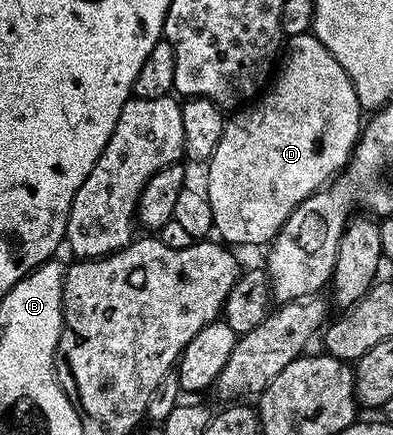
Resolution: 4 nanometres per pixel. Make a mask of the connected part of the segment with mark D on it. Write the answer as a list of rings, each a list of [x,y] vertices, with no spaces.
[[[312,32],[288,38],[283,49],[283,60],[280,62],[271,84],[256,98],[253,107],[253,110],[249,110],[249,107],[242,108],[226,120],[223,127],[223,139],[219,139],[219,147],[215,147],[211,159],[207,163],[209,174],[205,177],[205,185],[203,184],[203,192],[209,196],[211,203],[211,215],[216,236],[229,247],[238,247],[237,245],[268,246],[291,215],[291,211],[295,211],[295,207],[299,207],[299,203],[303,203],[303,199],[307,199],[312,193],[316,193],[318,189],[328,185],[349,164],[349,157],[353,154],[353,148],[357,146],[357,138],[360,137],[363,128],[363,110],[347,71],[343,71],[343,67],[339,67],[335,55],[331,55],[331,51],[327,51],[327,47],[323,47],[323,43],[319,43],[319,39],[314,37]]]

